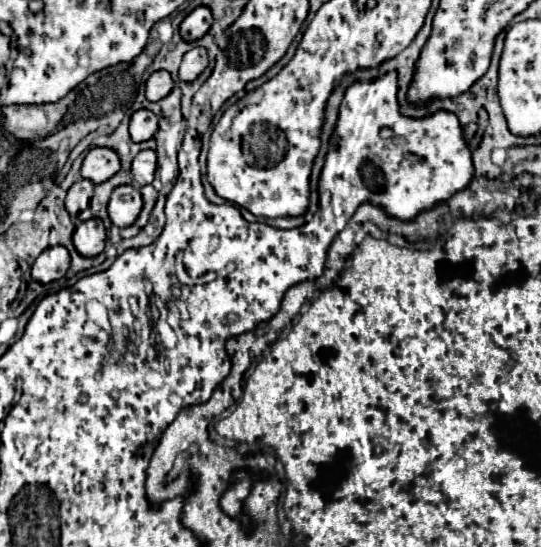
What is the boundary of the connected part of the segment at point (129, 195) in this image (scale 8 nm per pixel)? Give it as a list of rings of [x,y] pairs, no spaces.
[[[121,185],[113,191],[109,199],[109,217],[115,227],[123,229],[137,221],[141,207],[143,207],[143,201],[141,201],[139,189],[133,185]]]

